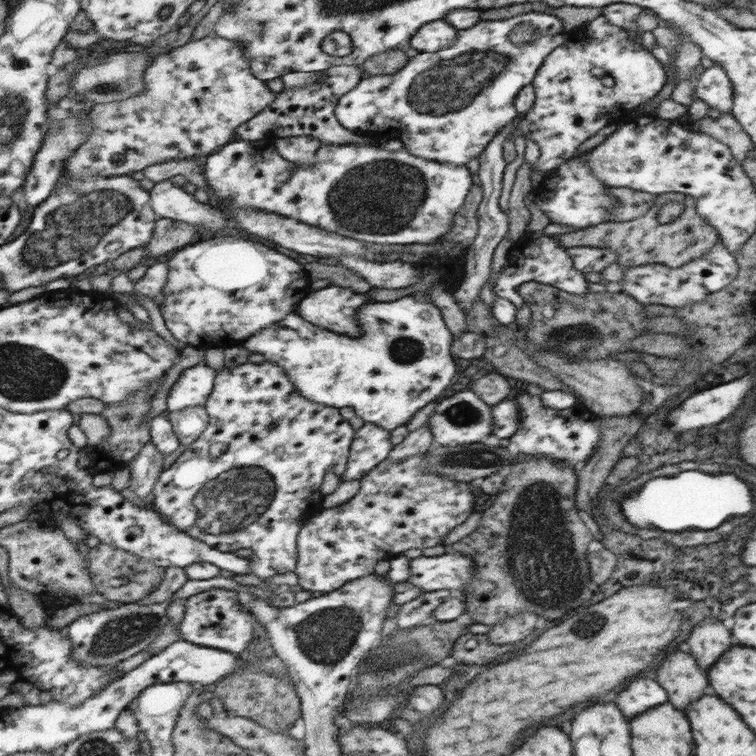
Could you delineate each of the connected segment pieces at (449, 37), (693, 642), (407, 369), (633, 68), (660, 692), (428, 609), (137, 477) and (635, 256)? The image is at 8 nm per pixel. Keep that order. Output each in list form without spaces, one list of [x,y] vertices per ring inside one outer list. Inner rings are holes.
[[[444,19],[428,22],[410,40],[410,46],[420,53],[435,53],[454,44],[458,29]]]
[[[716,620],[700,622],[688,638],[690,654],[696,658],[700,668],[714,666],[716,660],[726,650],[730,650],[730,646],[732,646],[732,634],[726,630],[722,622]]]
[[[404,296],[388,302],[372,300],[359,309],[357,320],[363,329],[362,336],[350,338],[315,326],[295,313],[241,345],[252,353],[264,355],[272,363],[282,366],[304,398],[338,409],[353,408],[355,416],[362,418],[365,423],[392,431],[402,424],[408,424],[418,410],[438,400],[442,392],[452,384],[457,364],[454,364],[450,356],[452,342],[448,342],[448,328],[440,310],[430,297]]]
[[[604,15],[597,16],[573,31],[566,42],[552,50],[539,69],[535,81],[531,83],[535,92],[534,104],[526,114],[519,117],[516,124],[520,136],[532,138],[539,145],[540,157],[532,164],[533,168],[540,172],[558,169],[563,161],[574,156],[574,150],[582,142],[594,136],[600,128],[618,122],[624,110],[632,110],[655,97],[666,84],[666,73],[668,70],[664,70],[664,64],[660,64],[648,50],[630,38],[624,27],[609,23]],[[606,76],[614,79],[614,86],[602,84],[602,77]]]
[[[638,678],[632,682],[632,686],[628,686],[628,690],[624,690],[624,694],[618,694],[618,698],[620,700],[616,700],[616,704],[620,710],[624,710],[624,714],[628,714],[628,718],[634,718],[650,708],[668,702],[666,690],[648,678]]]
[[[438,590],[425,592],[418,598],[400,605],[400,609],[394,620],[399,628],[410,628],[412,626],[426,626],[437,622],[432,612],[438,608],[446,599],[455,595],[449,590]]]
[[[150,441],[128,466],[132,472],[132,489],[140,498],[150,504],[153,501],[156,484],[160,481],[162,473],[166,472],[164,470],[164,462],[166,462],[164,458],[166,458],[166,454],[153,441]]]
[[[667,193],[654,198],[654,204],[640,218],[628,221],[604,221],[602,224],[586,229],[577,229],[564,234],[556,234],[554,238],[569,249],[575,246],[608,247],[618,253],[618,264],[623,267],[638,267],[646,264],[663,264],[670,268],[678,268],[694,260],[702,258],[714,248],[720,236],[715,227],[710,226],[702,215],[698,216],[696,200],[692,196],[681,194],[669,196]],[[671,200],[684,204],[684,212],[668,223],[660,223],[655,216],[659,209]]]

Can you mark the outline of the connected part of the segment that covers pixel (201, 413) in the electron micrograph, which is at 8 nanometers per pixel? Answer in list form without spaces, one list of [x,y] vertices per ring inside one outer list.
[[[194,406],[180,413],[170,414],[170,420],[174,424],[175,432],[183,444],[193,445],[206,433],[210,427],[211,416],[207,406]]]

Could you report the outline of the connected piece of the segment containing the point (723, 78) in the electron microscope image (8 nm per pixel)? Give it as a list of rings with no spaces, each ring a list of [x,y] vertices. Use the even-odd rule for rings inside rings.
[[[722,68],[701,69],[696,78],[695,98],[702,99],[721,114],[732,113],[734,85]]]

